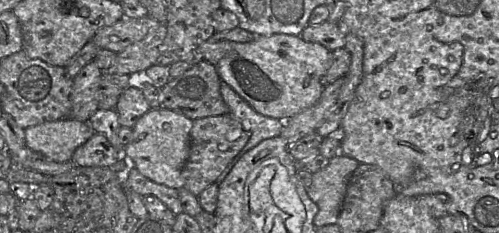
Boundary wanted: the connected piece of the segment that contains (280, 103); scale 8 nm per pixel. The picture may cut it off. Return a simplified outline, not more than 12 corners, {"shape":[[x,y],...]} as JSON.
{"shape":[[301,36],[237,43],[221,81],[261,115],[315,105],[331,52]]}

